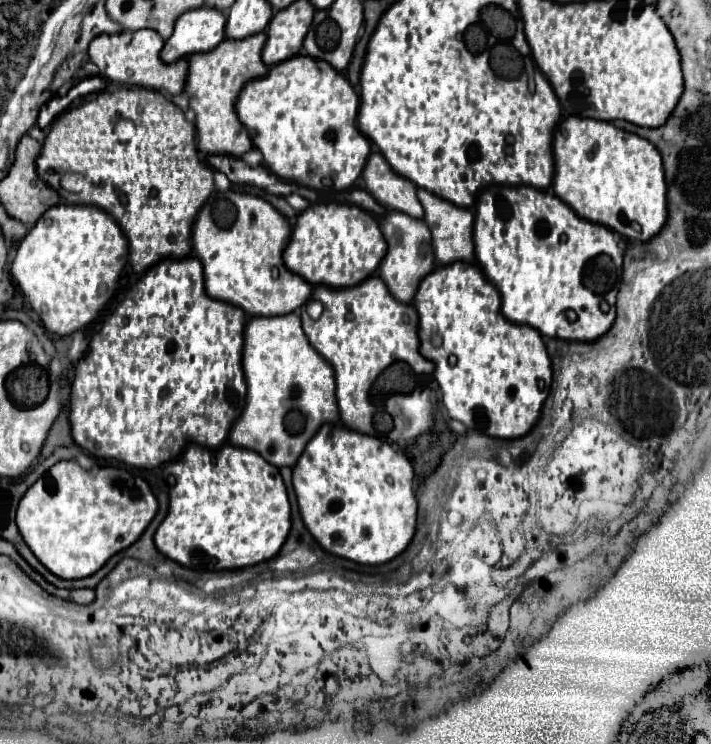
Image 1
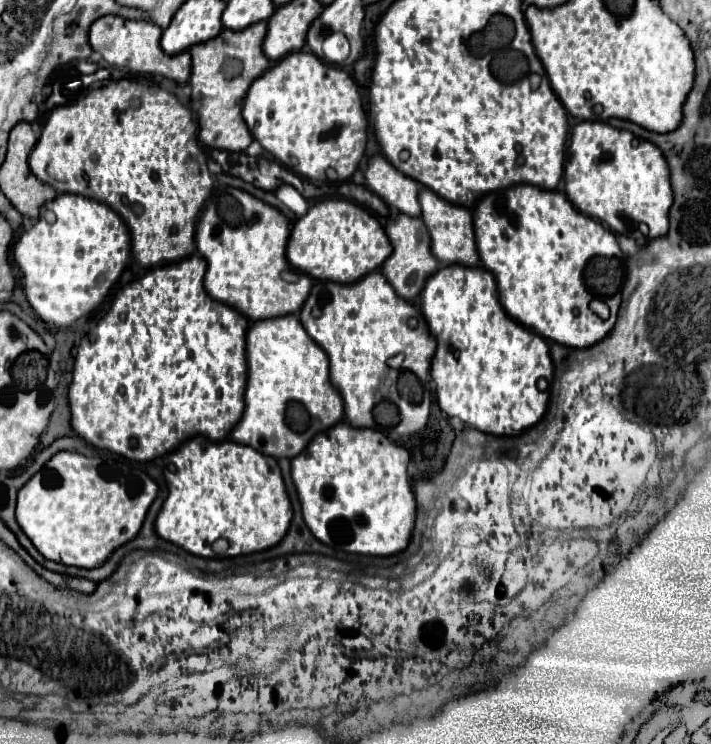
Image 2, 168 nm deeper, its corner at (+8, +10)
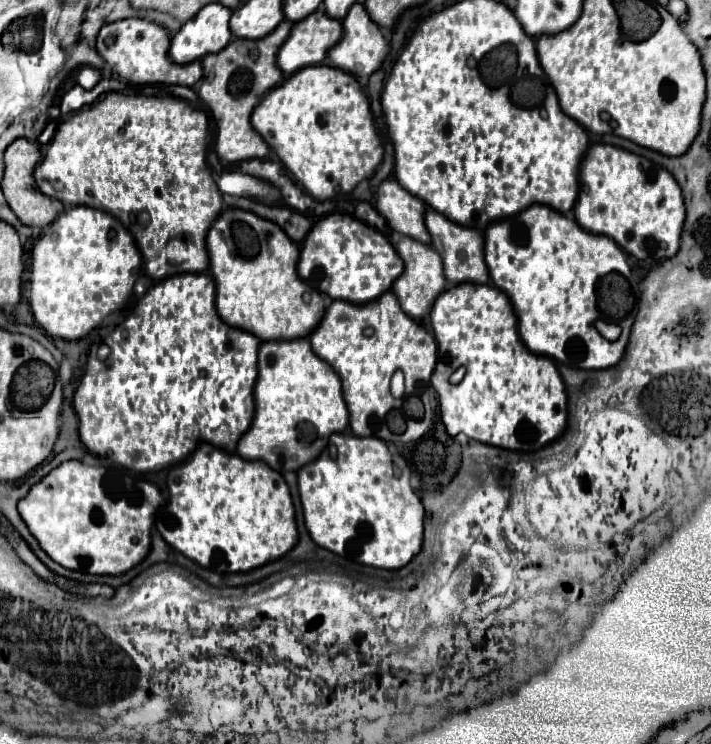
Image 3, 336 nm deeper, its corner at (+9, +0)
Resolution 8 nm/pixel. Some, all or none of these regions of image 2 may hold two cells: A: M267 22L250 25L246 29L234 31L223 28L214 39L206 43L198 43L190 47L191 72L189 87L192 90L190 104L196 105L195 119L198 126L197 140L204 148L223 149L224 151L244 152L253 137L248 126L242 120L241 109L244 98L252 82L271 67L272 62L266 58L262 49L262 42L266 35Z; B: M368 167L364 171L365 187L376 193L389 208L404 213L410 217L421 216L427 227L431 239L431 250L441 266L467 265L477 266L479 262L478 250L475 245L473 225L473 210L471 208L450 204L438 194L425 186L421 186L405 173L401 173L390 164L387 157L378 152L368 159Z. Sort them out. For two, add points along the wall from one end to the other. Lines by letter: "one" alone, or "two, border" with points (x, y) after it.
A: one
B: two, border (421, 186), (417, 193), (421, 215)

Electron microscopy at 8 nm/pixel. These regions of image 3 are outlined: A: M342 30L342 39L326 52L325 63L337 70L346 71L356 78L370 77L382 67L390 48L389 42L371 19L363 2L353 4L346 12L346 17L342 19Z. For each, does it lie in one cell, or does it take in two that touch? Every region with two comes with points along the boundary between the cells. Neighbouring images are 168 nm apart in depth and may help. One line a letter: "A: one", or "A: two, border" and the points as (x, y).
A: one

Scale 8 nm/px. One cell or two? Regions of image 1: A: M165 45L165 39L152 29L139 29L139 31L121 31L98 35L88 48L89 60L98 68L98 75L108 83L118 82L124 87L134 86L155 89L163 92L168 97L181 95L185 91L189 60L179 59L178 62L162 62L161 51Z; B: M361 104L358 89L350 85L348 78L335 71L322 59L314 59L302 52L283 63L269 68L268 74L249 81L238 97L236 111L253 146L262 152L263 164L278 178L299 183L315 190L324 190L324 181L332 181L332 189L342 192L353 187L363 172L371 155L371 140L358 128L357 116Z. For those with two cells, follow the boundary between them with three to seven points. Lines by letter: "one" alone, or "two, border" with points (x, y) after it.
A: one
B: one

